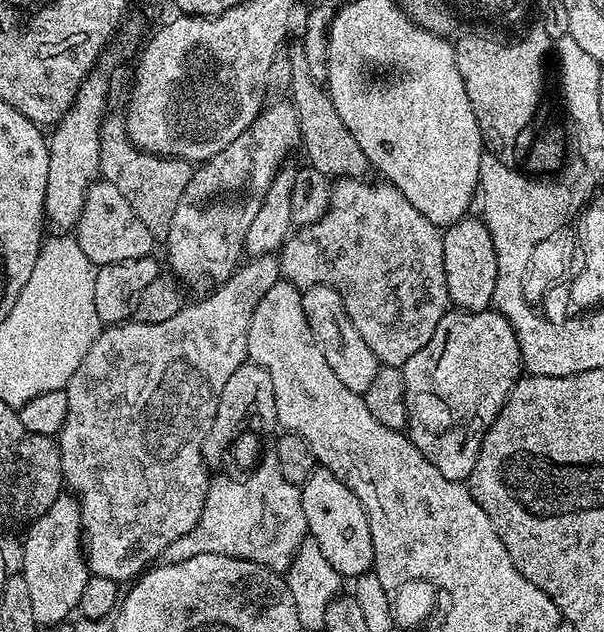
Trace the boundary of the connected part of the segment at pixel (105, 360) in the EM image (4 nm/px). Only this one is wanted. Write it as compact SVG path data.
M258 255L250 258L242 262L233 272L233 276L214 290L217 291L214 295L209 295L198 303L190 302L182 311L175 313L175 317L170 317L167 321L158 323L126 321L106 326L91 345L91 349L87 349L87 357L79 361L79 369L75 369L71 381L64 389L67 393L67 421L63 421L63 429L61 434L56 436L56 440L61 454L61 477L64 486L81 504L83 550L92 574L113 578L120 585L125 583L124 579L136 580L146 568L156 564L164 556L171 541L179 541L179 537L183 537L183 533L189 533L199 521L211 478L210 468L203 457L203 441L207 438L207 432L211 430L211 421L215 421L217 416L219 393L223 393L223 385L227 385L231 373L235 373L235 369L239 369L239 365L246 362L249 354L247 333L251 317L255 313L255 305L263 301L267 289L271 289L279 282L282 282L281 260L277 255Z

